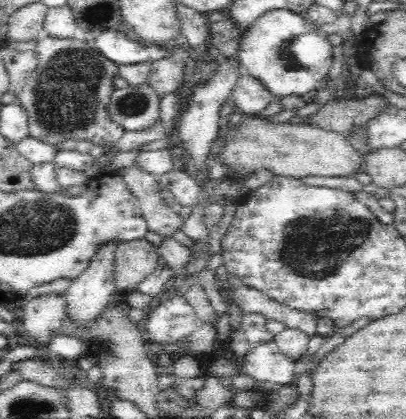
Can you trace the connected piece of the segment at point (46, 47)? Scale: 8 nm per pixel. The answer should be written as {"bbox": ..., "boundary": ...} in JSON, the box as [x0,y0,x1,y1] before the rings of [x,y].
{"bbox":[16,36,125,146],"boundary":[[[49,36],[37,41],[35,47],[37,57],[36,68],[25,82],[24,88],[16,95],[16,102],[28,111],[29,135],[57,145],[64,140],[90,140],[94,144],[104,146],[114,142],[125,133],[120,124],[114,122],[108,106],[112,93],[115,91],[114,78],[118,78],[119,65],[105,58],[96,48],[95,41],[81,41],[72,37]]]}

